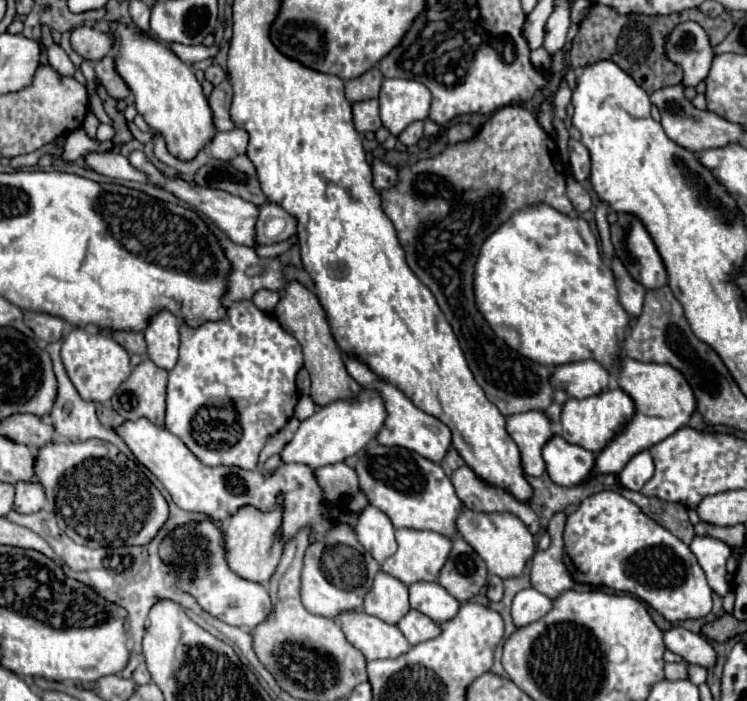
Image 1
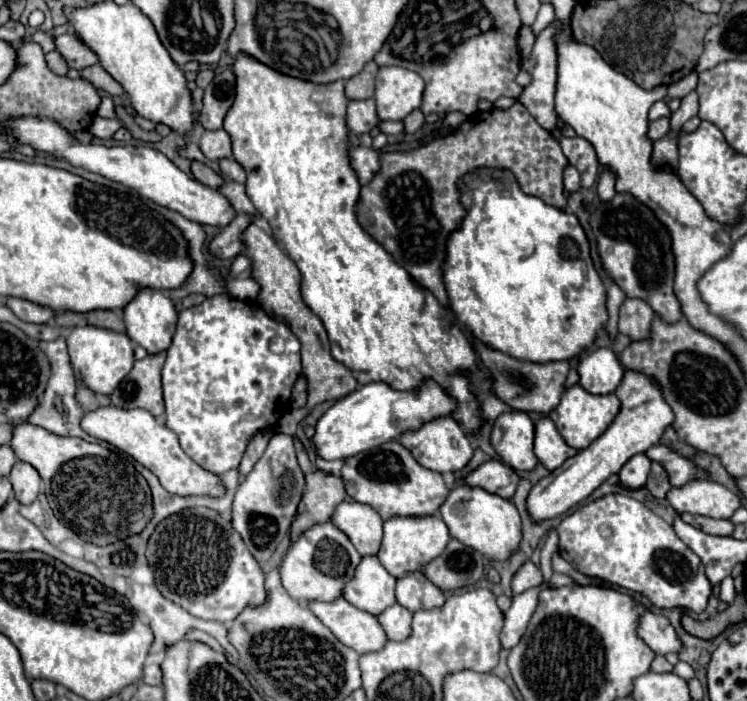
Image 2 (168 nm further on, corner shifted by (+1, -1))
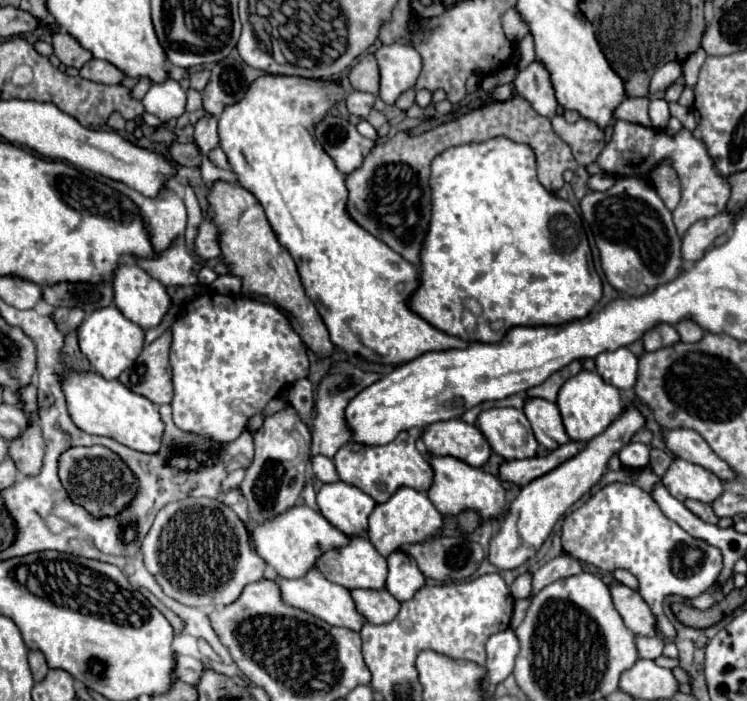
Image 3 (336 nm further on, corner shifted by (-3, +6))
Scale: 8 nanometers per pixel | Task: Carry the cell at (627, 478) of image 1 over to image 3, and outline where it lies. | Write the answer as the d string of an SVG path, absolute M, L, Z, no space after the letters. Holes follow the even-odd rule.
M628 443L620 449L618 457L628 469L644 469L650 461L650 447L644 443Z

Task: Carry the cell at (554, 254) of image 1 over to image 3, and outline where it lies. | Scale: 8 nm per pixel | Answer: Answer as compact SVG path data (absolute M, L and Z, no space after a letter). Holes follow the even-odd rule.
M494 137L494 139L482 141L482 143L466 143L466 145L448 147L432 159L430 193L432 193L430 195L432 217L430 217L428 231L426 231L426 237L424 237L422 249L420 249L420 263L418 263L420 281L418 281L416 291L408 299L408 307L416 315L426 319L430 325L434 325L436 329L458 337L462 333L462 327L464 327L464 331L468 331L470 339L474 339L474 341L500 341L502 331L490 329L490 323L494 323L494 321L504 321L506 329L510 329L512 325L532 325L532 327L536 327L536 325L560 325L560 321L572 321L576 317L584 317L584 313L590 313L594 309L594 305L600 301L602 283L600 283L600 277L596 273L590 273L590 269L588 269L590 245L588 245L586 233L582 229L582 219L568 201L546 191L546 187L538 181L538 177L536 177L536 157L534 157L534 151L528 145L516 143L508 137ZM468 297L476 299L480 303L482 313L478 317L472 317L464 309L462 301L468 299Z

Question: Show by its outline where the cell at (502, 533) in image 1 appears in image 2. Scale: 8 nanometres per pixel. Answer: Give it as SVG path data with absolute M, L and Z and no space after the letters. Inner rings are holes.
M456 480L448 500L440 508L440 516L448 526L452 538L468 544L468 548L476 548L486 560L504 562L520 548L522 518L516 506L510 500L484 492L482 488L470 488L464 484L464 480Z

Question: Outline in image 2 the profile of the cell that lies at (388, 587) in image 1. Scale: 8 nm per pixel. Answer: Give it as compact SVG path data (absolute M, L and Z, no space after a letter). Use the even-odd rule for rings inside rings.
M364 556L356 576L344 588L344 598L356 608L378 616L396 604L396 578L380 564L378 556Z

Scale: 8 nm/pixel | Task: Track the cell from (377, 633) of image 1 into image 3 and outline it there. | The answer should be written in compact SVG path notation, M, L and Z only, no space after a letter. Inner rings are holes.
M316 567L310 569L304 577L300 579L284 579L284 577L274 577L272 579L278 587L280 587L280 595L282 601L290 607L298 607L330 625L336 627L348 627L352 631L360 631L360 625L364 625L364 617L360 617L360 613L356 613L356 605L352 605L352 597L348 597L348 589L328 581Z

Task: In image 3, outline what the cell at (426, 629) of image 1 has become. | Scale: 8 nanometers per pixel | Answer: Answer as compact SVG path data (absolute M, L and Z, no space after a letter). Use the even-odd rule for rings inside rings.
M350 589L356 611L368 619L368 623L382 625L396 617L400 603L386 589Z

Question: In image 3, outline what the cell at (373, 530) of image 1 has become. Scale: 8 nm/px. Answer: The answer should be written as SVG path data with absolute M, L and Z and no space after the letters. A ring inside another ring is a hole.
M344 481L322 485L316 493L316 503L326 521L348 537L368 527L368 513L372 513L376 505L372 497Z

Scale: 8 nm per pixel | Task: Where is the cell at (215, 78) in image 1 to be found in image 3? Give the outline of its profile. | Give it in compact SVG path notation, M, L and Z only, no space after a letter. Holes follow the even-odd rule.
M198 69L198 71L192 71L190 73L190 87L196 89L196 91L202 91L208 83L208 77L210 77L210 71L208 69Z

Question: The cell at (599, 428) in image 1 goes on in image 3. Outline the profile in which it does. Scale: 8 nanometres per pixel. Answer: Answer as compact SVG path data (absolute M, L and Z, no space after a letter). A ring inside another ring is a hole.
M582 369L578 375L570 377L558 391L556 405L562 413L562 421L566 427L566 433L572 441L590 441L592 437L606 431L606 427L622 413L622 401L620 391L606 383L596 371Z

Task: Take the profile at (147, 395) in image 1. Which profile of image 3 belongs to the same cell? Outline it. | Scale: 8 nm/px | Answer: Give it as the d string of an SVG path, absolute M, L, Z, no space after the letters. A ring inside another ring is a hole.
M166 329L156 341L146 345L136 363L126 369L118 381L122 381L134 393L150 399L156 405L172 401L172 369L168 353L172 345L172 331Z

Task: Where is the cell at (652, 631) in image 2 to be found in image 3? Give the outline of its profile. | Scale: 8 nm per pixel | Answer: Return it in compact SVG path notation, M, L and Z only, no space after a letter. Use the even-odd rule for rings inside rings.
M618 583L618 585L610 585L610 595L624 625L632 633L640 633L646 637L656 635L656 619L652 617L646 601L636 591Z

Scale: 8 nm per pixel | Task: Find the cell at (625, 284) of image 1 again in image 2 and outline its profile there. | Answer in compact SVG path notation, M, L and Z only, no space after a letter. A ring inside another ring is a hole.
M626 298L620 306L620 322L618 330L632 340L642 340L648 336L648 328L652 322L654 310L640 298Z

